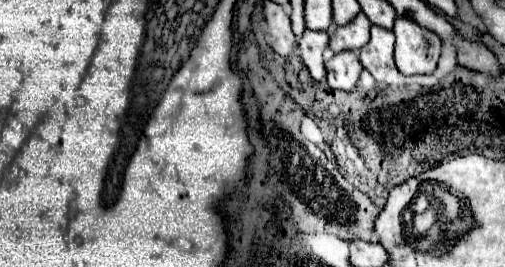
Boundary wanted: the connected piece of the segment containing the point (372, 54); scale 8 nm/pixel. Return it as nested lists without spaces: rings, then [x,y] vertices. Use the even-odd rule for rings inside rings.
[[[374,25],[370,41],[360,49],[360,63],[364,65],[364,69],[372,73],[372,77],[378,83],[384,83],[384,85],[418,83],[420,87],[434,87],[438,83],[434,75],[420,75],[420,77],[402,75],[394,65],[392,51],[394,51],[394,33]]]

